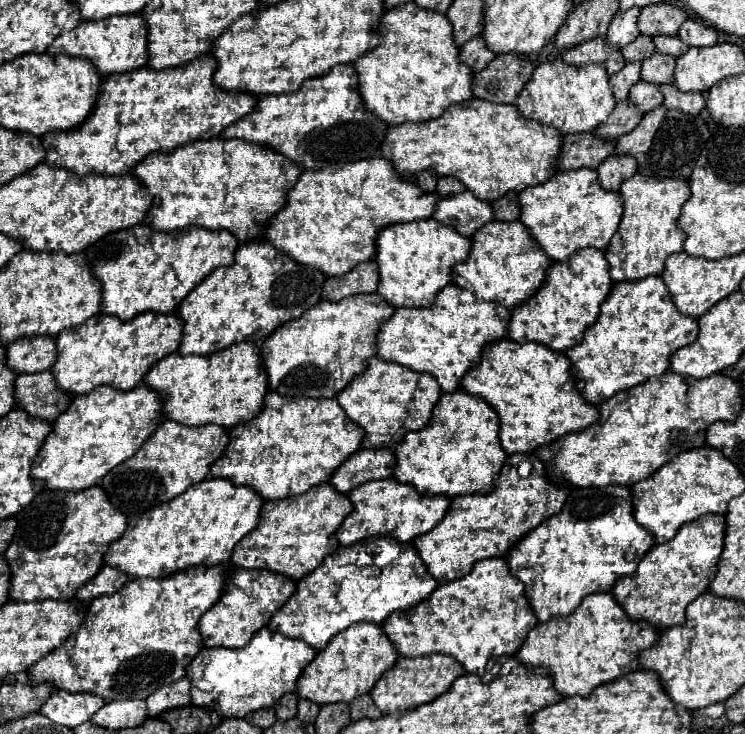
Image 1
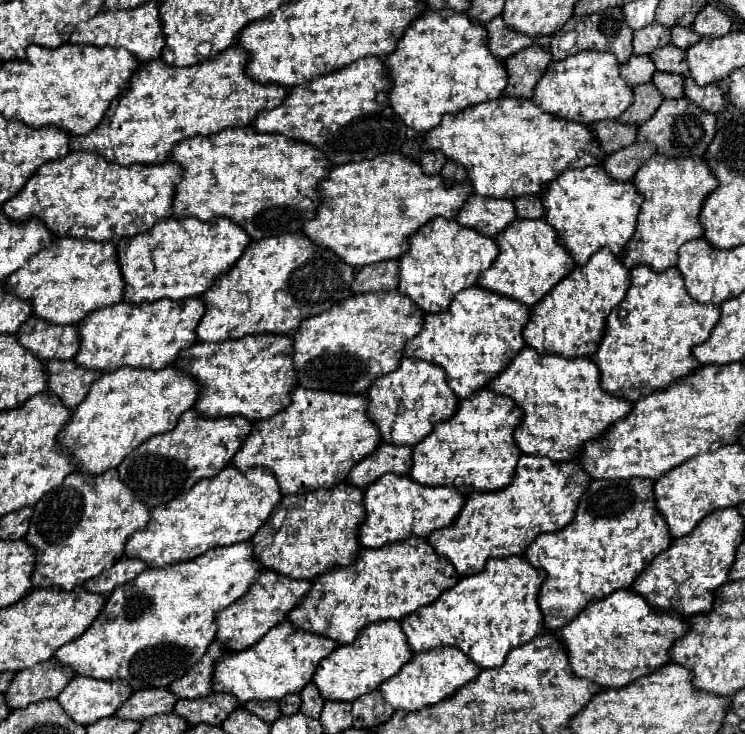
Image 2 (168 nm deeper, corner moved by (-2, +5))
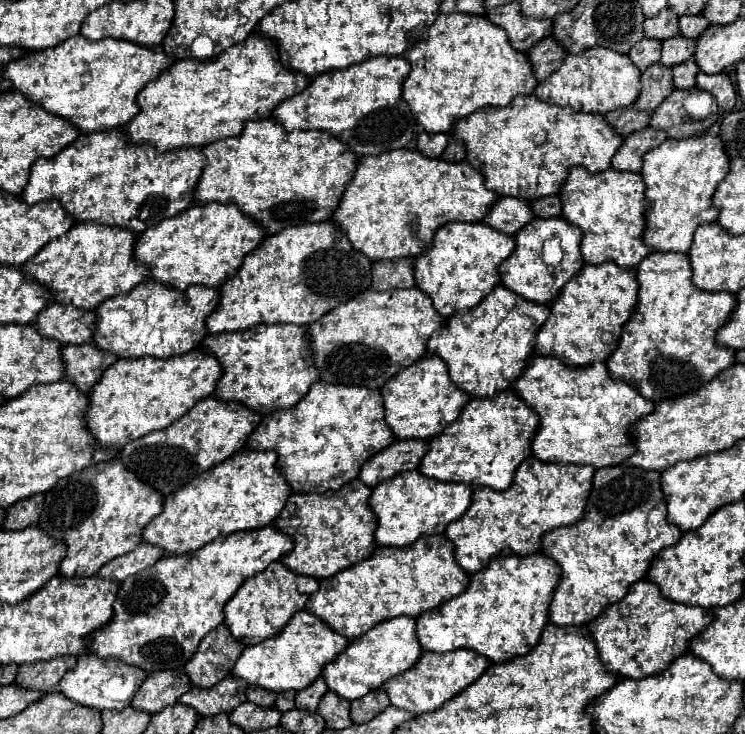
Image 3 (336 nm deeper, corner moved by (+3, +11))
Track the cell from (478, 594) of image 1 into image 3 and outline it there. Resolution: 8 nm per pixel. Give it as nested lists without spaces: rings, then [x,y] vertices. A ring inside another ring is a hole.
[[[501,552],[487,568],[471,576],[471,584],[463,594],[449,598],[415,618],[419,644],[423,650],[433,652],[469,648],[489,662],[523,656],[535,648],[541,630],[547,624],[547,610],[557,582],[559,566],[541,552],[531,556]]]

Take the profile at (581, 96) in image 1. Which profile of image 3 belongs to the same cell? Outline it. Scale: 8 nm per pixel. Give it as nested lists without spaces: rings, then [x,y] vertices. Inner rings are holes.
[[[589,48],[583,54],[567,56],[559,70],[555,70],[545,82],[537,84],[535,96],[543,102],[557,106],[571,106],[579,112],[607,114],[615,108],[625,108],[639,96],[641,72],[631,64],[625,54],[609,48]]]

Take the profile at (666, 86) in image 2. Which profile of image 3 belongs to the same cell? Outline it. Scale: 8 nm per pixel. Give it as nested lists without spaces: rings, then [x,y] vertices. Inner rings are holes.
[[[689,58],[685,64],[679,64],[679,66],[673,66],[673,84],[675,88],[693,88],[695,86],[695,74],[699,72],[697,64],[693,64],[693,58]]]

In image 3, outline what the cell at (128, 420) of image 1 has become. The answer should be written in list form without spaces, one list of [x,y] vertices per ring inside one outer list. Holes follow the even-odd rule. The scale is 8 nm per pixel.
[[[197,350],[165,360],[149,356],[119,358],[89,392],[89,406],[83,416],[87,430],[101,448],[119,452],[125,444],[179,420],[201,398],[211,396],[219,376],[221,366],[217,366],[217,360]]]

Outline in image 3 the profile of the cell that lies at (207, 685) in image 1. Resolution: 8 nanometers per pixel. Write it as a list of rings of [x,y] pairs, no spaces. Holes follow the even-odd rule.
[[[301,610],[297,612],[279,634],[247,646],[235,666],[231,668],[231,676],[247,682],[249,686],[261,686],[269,692],[287,692],[287,690],[303,690],[309,686],[323,670],[327,662],[331,662],[337,654],[341,654],[347,648],[349,640],[335,630],[331,630],[327,624],[323,624],[313,614]]]

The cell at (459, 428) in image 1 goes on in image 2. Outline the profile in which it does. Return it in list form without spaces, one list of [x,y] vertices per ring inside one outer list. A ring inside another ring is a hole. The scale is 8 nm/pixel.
[[[484,388],[472,398],[460,400],[454,418],[434,426],[432,434],[414,446],[414,466],[410,478],[424,486],[454,486],[462,494],[496,492],[512,482],[520,448],[514,442],[514,430],[524,414],[512,398]]]

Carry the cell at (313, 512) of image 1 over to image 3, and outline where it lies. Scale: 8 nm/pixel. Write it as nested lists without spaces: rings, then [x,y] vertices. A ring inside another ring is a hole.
[[[351,480],[341,490],[329,490],[325,494],[291,494],[285,508],[273,520],[273,526],[293,538],[295,548],[287,552],[281,562],[303,576],[329,578],[355,562],[365,560],[377,544],[373,544],[373,528],[377,528],[377,518],[369,508],[369,492],[361,480]],[[289,516],[299,518],[299,526],[289,526]]]

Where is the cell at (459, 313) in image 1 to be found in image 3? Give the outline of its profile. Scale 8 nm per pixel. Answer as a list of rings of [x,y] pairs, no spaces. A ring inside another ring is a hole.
[[[495,286],[481,304],[447,318],[441,332],[429,338],[427,352],[447,364],[453,384],[463,392],[473,398],[495,396],[509,388],[525,368],[527,358],[533,354],[533,334],[547,316],[549,306],[529,302],[503,286]]]

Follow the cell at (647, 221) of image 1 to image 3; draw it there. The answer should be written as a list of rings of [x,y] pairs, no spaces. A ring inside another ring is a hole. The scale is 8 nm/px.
[[[713,134],[693,136],[689,140],[665,140],[661,146],[649,150],[641,166],[641,176],[647,186],[645,244],[657,252],[687,252],[695,228],[717,220],[717,208],[711,206],[711,196],[727,172],[729,158]]]

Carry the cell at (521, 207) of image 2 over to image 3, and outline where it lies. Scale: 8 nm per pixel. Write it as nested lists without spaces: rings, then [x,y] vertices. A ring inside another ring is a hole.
[[[559,196],[539,198],[539,200],[531,202],[531,210],[533,210],[535,216],[541,216],[541,218],[561,216],[561,202],[559,202]]]

